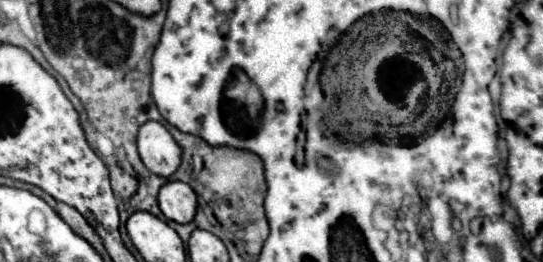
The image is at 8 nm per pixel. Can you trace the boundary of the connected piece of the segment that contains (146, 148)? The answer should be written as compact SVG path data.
M147 121L139 127L139 157L143 165L161 177L169 177L181 163L181 147L159 121Z

